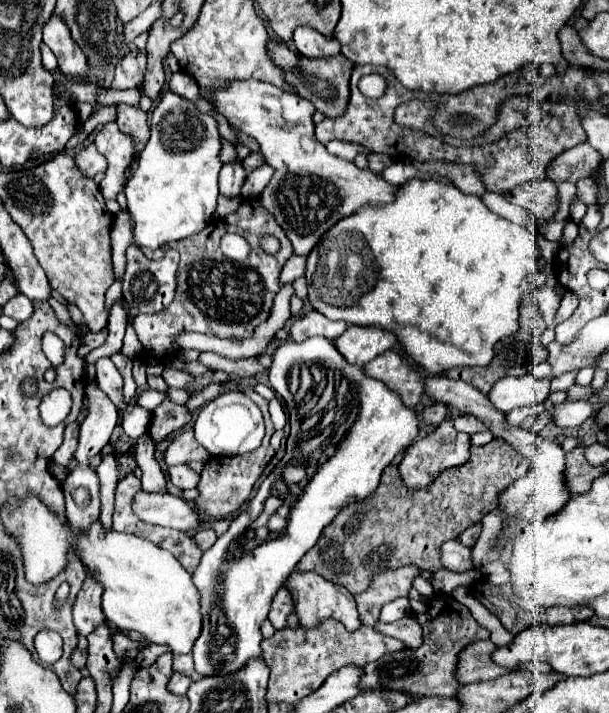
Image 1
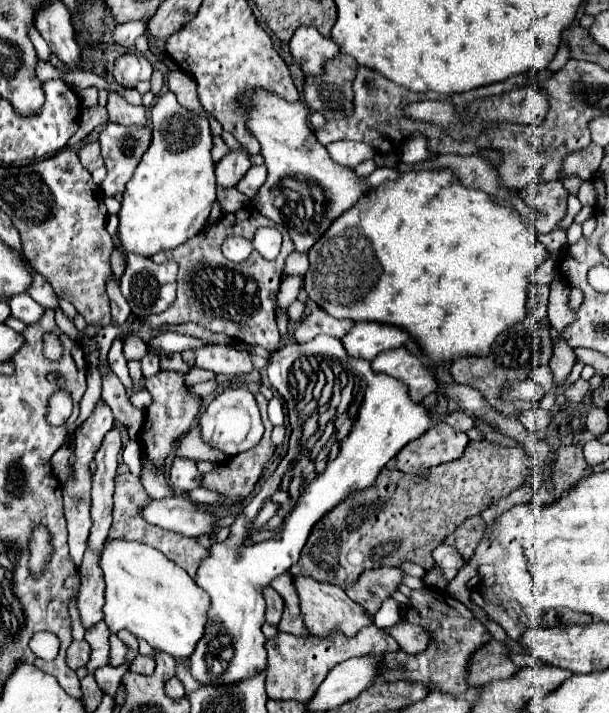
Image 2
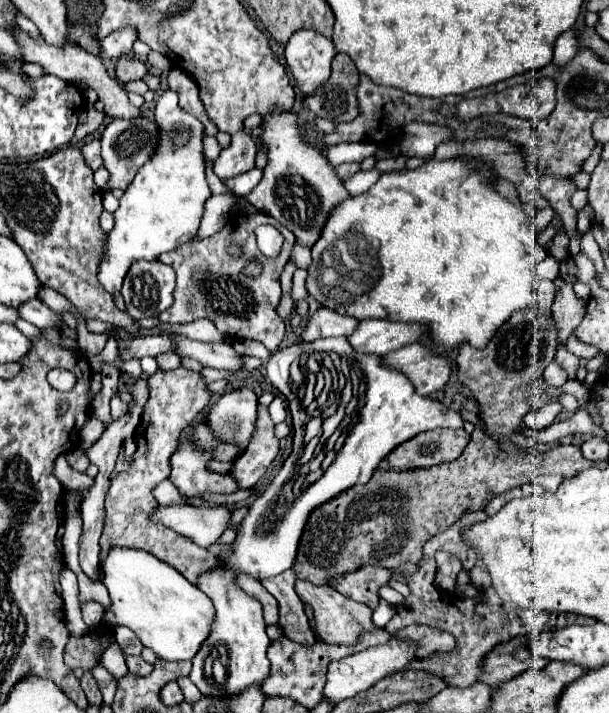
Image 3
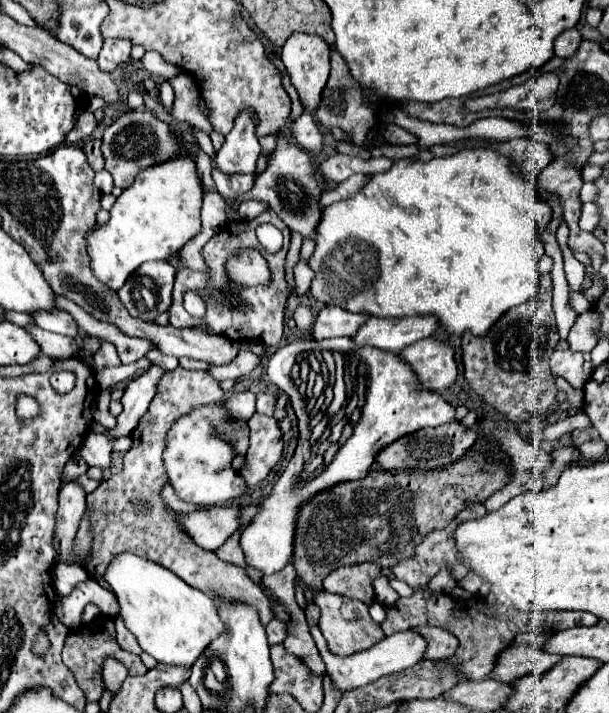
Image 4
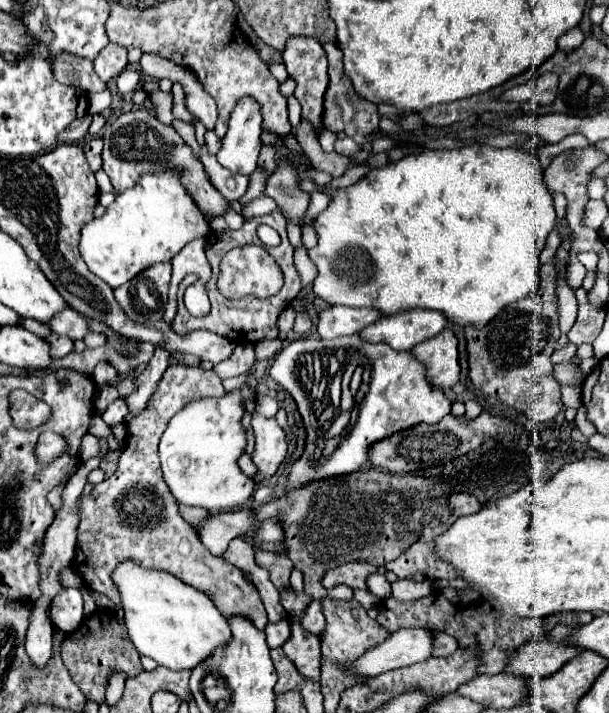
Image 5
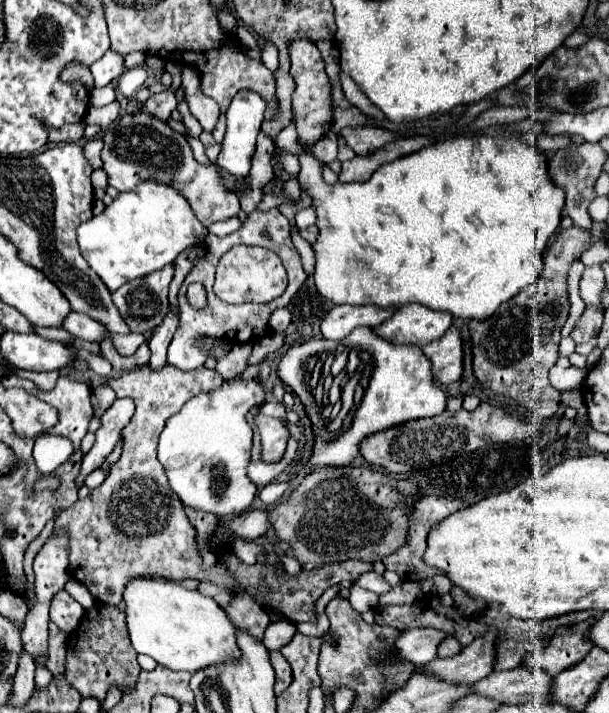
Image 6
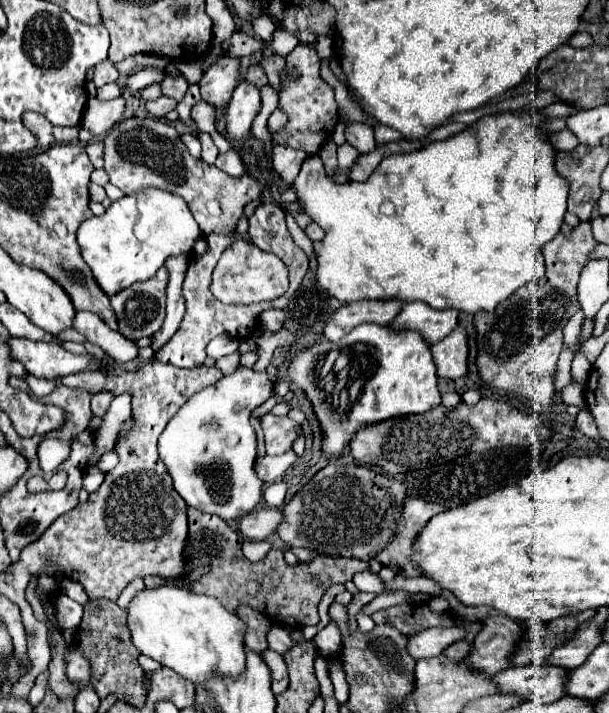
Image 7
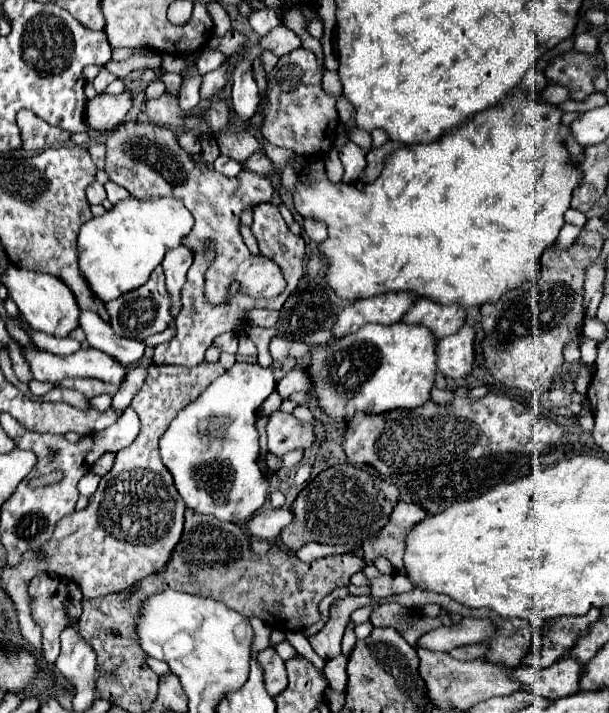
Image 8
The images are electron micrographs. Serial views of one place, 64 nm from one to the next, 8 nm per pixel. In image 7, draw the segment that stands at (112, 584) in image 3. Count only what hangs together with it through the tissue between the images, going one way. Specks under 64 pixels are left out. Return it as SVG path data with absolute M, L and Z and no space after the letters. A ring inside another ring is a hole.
M174 586L144 588L128 606L128 628L132 644L142 654L178 672L192 684L204 682L206 672L238 676L244 670L244 622L212 596Z

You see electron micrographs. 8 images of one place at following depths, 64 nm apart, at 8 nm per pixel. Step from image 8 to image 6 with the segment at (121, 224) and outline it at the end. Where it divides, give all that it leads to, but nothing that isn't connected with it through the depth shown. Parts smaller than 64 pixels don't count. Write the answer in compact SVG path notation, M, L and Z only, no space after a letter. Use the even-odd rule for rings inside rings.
M144 180L134 190L120 194L100 216L94 216L92 220L78 226L78 244L84 260L88 266L102 278L102 282L108 286L110 292L118 290L122 284L146 276L166 264L172 264L180 252L184 252L192 244L200 244L204 236L208 234L208 228L200 224L196 214L192 212L188 200L172 186L156 180Z

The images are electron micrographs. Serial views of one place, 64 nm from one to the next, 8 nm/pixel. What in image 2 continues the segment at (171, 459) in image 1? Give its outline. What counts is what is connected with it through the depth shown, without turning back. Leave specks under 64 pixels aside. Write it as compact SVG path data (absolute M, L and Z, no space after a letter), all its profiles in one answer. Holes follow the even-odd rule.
M198 426L190 428L180 438L180 444L174 450L174 458L180 458L180 456L184 456L188 460L210 460L210 462L222 462L228 458L224 452L218 452L218 450L210 448L206 442L202 442Z

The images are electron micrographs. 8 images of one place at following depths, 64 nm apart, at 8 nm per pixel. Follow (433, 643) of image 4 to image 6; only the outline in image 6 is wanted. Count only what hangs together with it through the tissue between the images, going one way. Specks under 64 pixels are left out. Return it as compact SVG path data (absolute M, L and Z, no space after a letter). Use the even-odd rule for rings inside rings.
M448 636L446 640L442 640L440 642L440 648L438 648L438 656L454 656L454 654L458 654L462 650L462 644L456 640L456 638L452 638L452 636Z

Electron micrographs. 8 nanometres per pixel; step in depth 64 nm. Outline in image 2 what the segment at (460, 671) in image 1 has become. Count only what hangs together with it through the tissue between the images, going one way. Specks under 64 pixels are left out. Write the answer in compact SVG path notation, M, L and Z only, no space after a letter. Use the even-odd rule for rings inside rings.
M490 640L488 644L480 646L472 654L472 660L468 660L468 668L470 686L484 686L494 680L510 678L518 670L508 658L508 648L498 640Z

